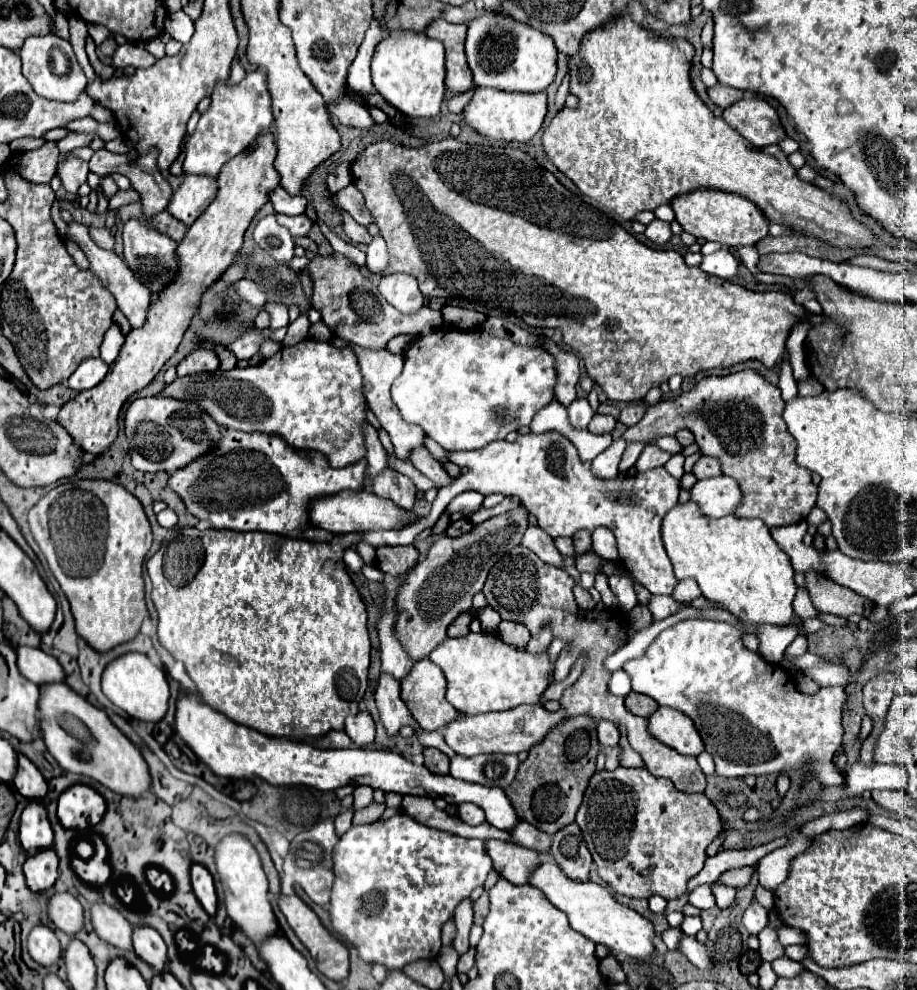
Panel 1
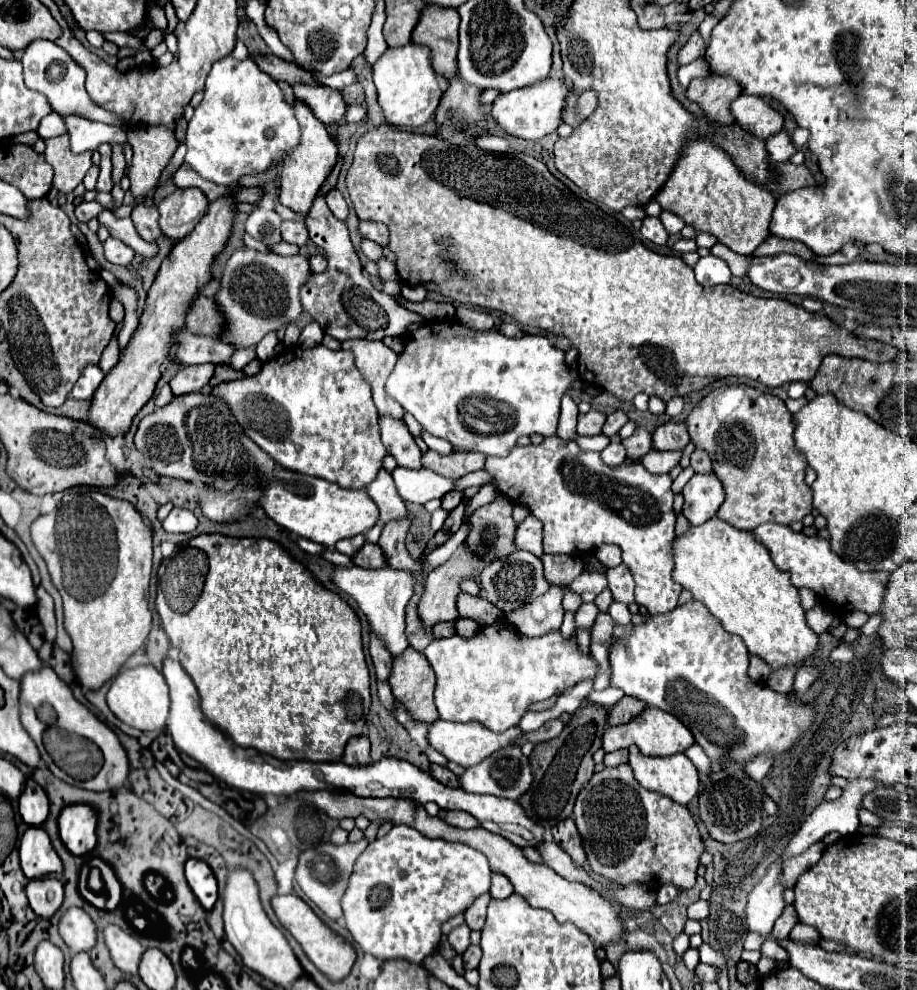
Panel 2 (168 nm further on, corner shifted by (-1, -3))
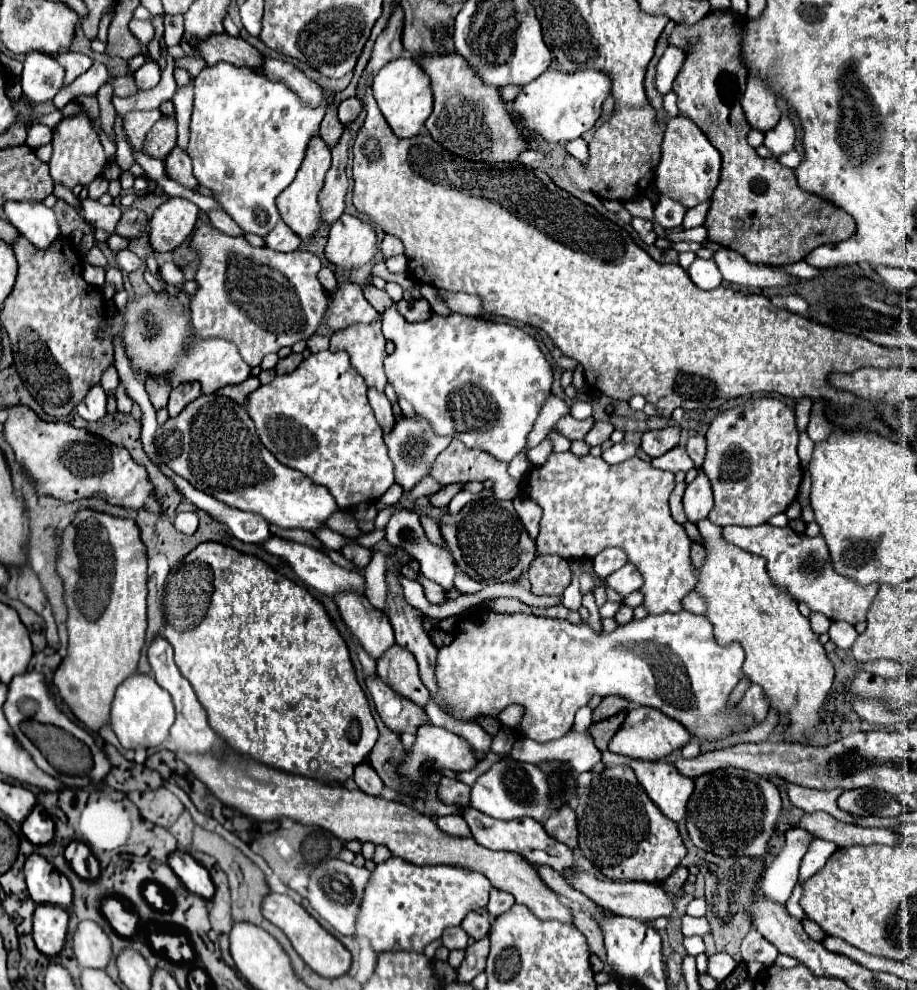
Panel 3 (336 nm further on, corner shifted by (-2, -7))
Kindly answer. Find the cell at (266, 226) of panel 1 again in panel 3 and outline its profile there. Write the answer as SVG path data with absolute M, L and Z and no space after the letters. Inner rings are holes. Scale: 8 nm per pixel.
M226 62L206 66L194 80L196 98L190 124L188 156L192 158L192 172L198 184L212 190L212 198L228 212L234 222L244 230L258 236L266 236L280 220L276 208L276 196L294 180L304 156L308 142L318 136L320 122L326 106L306 106L298 94L280 82L264 78L252 68L238 68Z

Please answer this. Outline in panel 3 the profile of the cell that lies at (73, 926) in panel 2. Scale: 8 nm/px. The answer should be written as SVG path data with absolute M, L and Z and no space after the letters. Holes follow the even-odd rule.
M80 922L74 938L74 954L82 968L104 970L112 960L112 942L96 922Z

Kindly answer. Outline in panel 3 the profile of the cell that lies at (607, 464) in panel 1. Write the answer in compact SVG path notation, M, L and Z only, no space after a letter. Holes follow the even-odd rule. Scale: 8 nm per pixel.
M620 442L620 444L612 444L608 450L604 450L604 452L602 452L602 458L604 458L604 454L606 454L604 460L606 460L608 464L620 464L620 462L636 456L636 450L638 450L636 444Z

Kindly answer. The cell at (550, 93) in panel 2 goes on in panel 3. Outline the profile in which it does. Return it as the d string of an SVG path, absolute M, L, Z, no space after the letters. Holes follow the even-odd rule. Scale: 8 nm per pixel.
M546 70L534 82L526 84L514 100L514 114L524 120L526 130L540 134L548 142L568 142L588 132L602 114L602 104L610 94L610 76L602 70L560 72Z

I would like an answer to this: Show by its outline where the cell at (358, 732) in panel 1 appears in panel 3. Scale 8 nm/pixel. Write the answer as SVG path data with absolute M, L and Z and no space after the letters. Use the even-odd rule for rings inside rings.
M358 764L356 766L356 770L354 770L354 782L356 782L356 786L362 790L362 792L366 792L366 794L370 794L370 796L380 796L382 794L382 788L384 788L384 784L382 784L382 780L378 778L378 774L372 770L372 766L370 764Z

